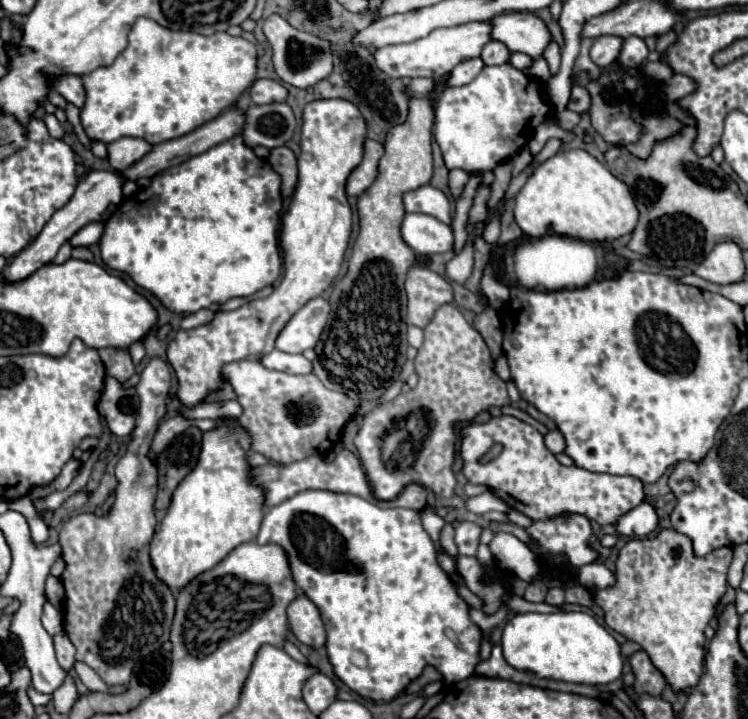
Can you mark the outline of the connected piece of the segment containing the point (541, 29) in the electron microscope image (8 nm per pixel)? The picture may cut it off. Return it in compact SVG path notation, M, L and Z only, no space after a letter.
M508 12L492 18L492 38L504 42L510 52L524 52L532 58L540 58L550 42L550 32L546 24L532 14Z

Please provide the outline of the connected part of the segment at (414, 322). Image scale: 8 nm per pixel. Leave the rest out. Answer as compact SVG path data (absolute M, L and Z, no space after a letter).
M412 266L406 278L408 326L426 328L442 304L452 302L452 286L446 278L422 266Z

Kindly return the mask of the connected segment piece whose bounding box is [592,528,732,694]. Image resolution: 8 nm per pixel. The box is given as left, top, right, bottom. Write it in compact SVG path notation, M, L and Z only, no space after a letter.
M660 530L656 538L630 540L618 554L616 560L616 584L606 590L592 590L596 604L604 610L606 626L614 632L624 634L628 640L638 642L650 656L656 670L664 672L664 678L676 692L690 694L702 676L706 638L704 628L714 616L714 608L722 594L726 592L726 572L732 562L732 548L716 548L704 558L696 558L692 552L692 542L684 534L670 530Z

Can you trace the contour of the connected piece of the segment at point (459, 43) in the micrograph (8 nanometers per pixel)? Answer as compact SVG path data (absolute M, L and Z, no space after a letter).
M470 22L454 28L436 28L426 38L414 40L410 44L384 46L374 52L376 66L392 78L440 78L450 72L456 64L480 56L484 44L490 42L490 22Z

